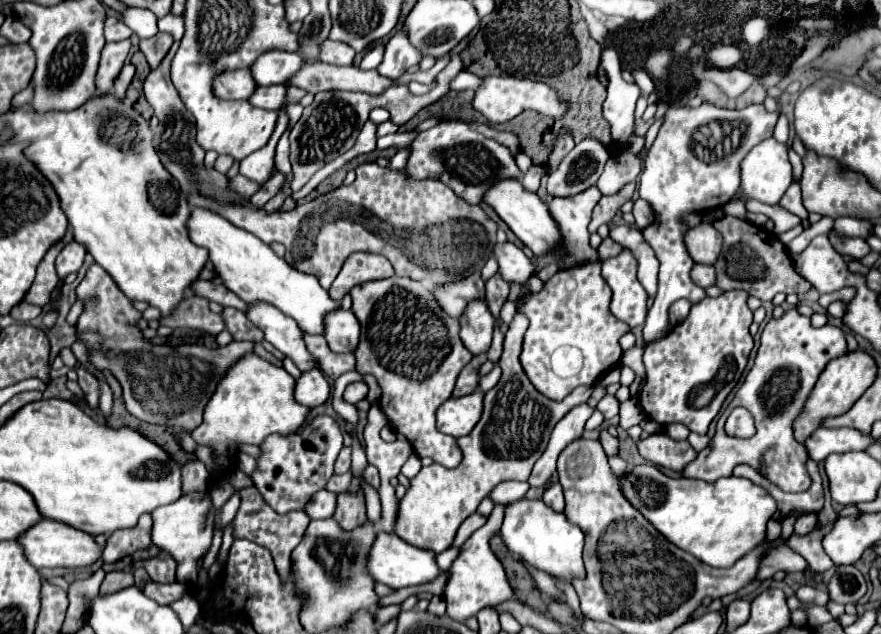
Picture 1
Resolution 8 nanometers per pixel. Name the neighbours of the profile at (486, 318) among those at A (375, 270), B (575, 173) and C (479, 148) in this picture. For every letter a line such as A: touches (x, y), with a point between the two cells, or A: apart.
A: apart
B: apart
C: apart

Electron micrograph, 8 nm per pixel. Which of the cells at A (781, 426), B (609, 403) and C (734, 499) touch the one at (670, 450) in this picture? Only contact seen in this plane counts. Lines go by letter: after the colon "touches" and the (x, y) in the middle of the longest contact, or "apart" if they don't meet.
A: touches (689, 462)
B: apart
C: touches (653, 464)

